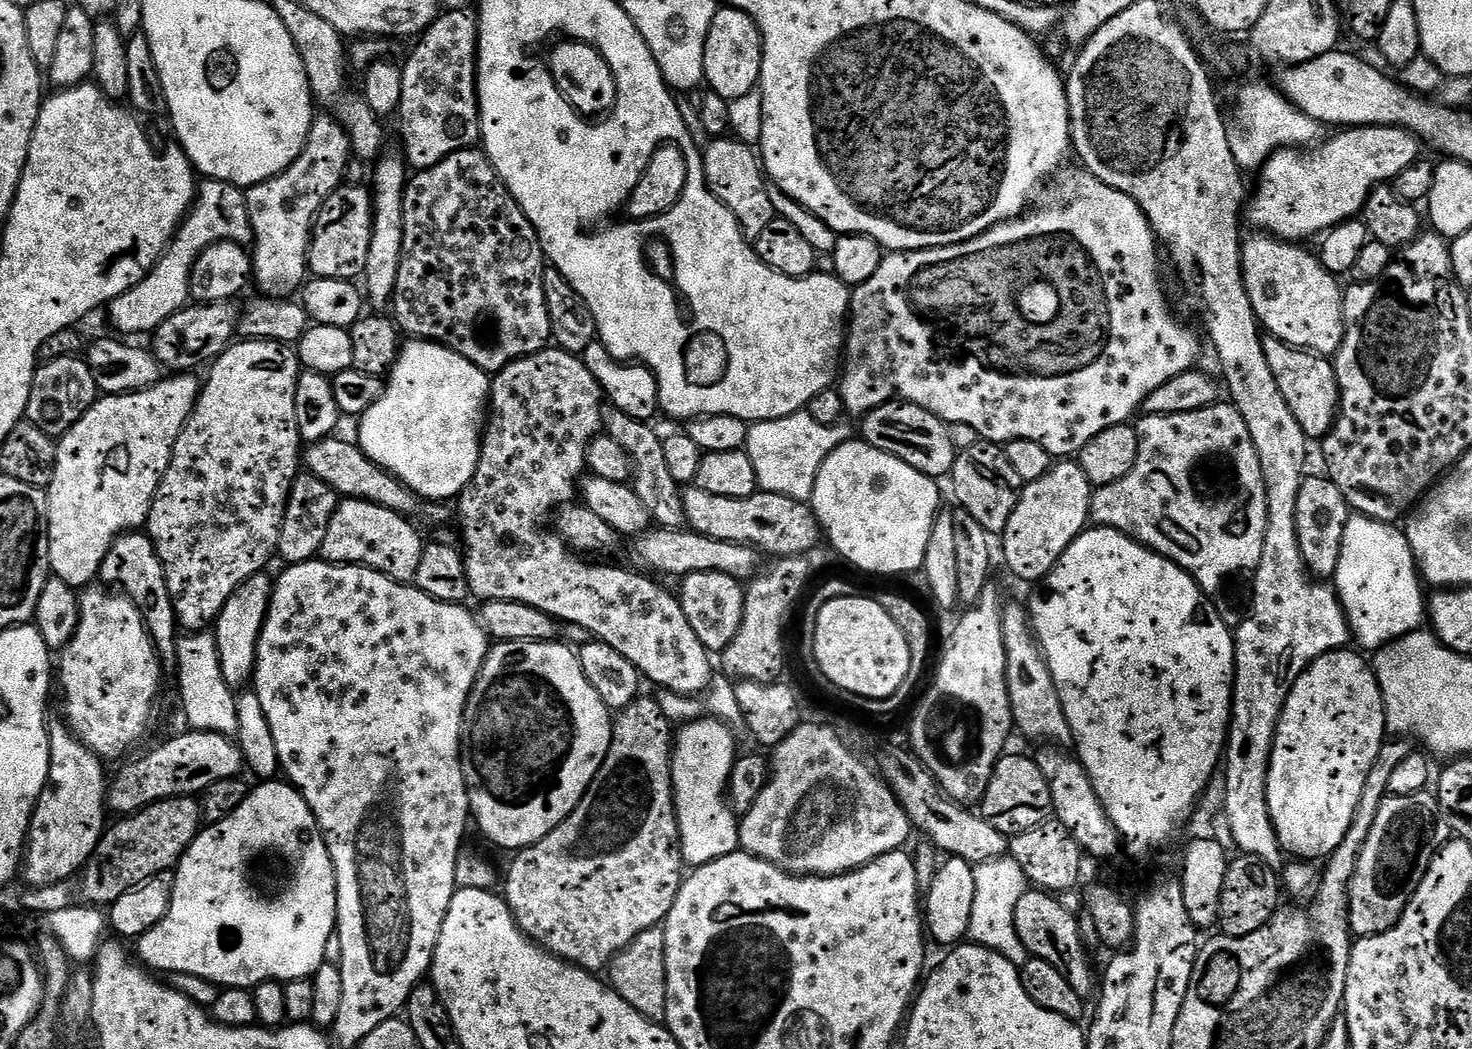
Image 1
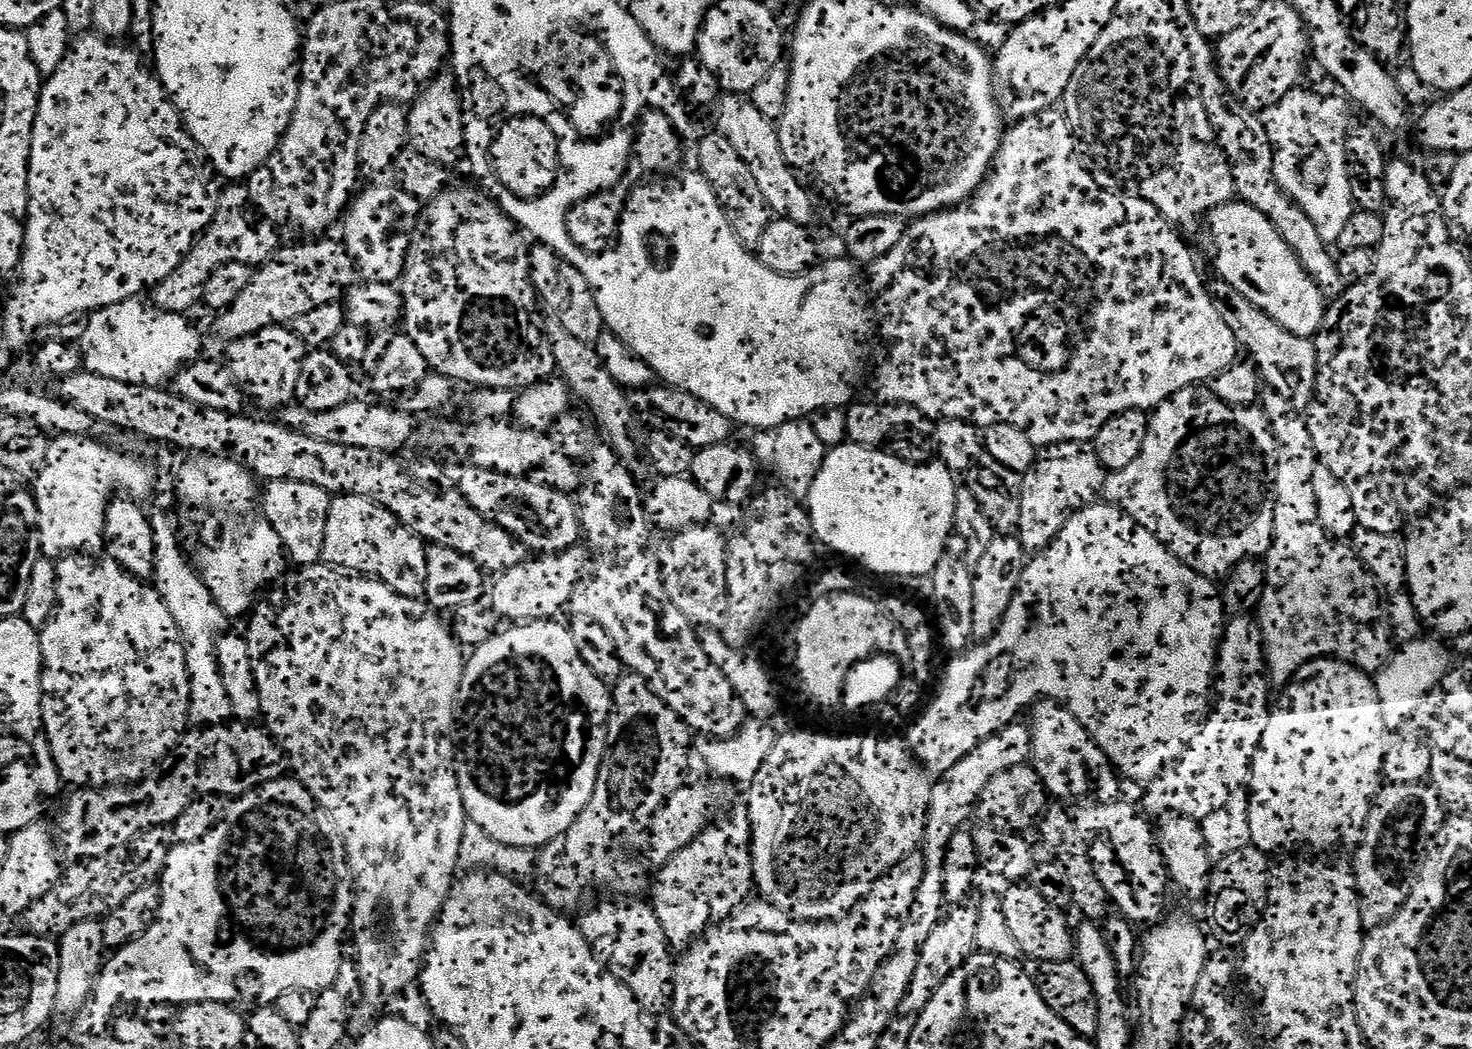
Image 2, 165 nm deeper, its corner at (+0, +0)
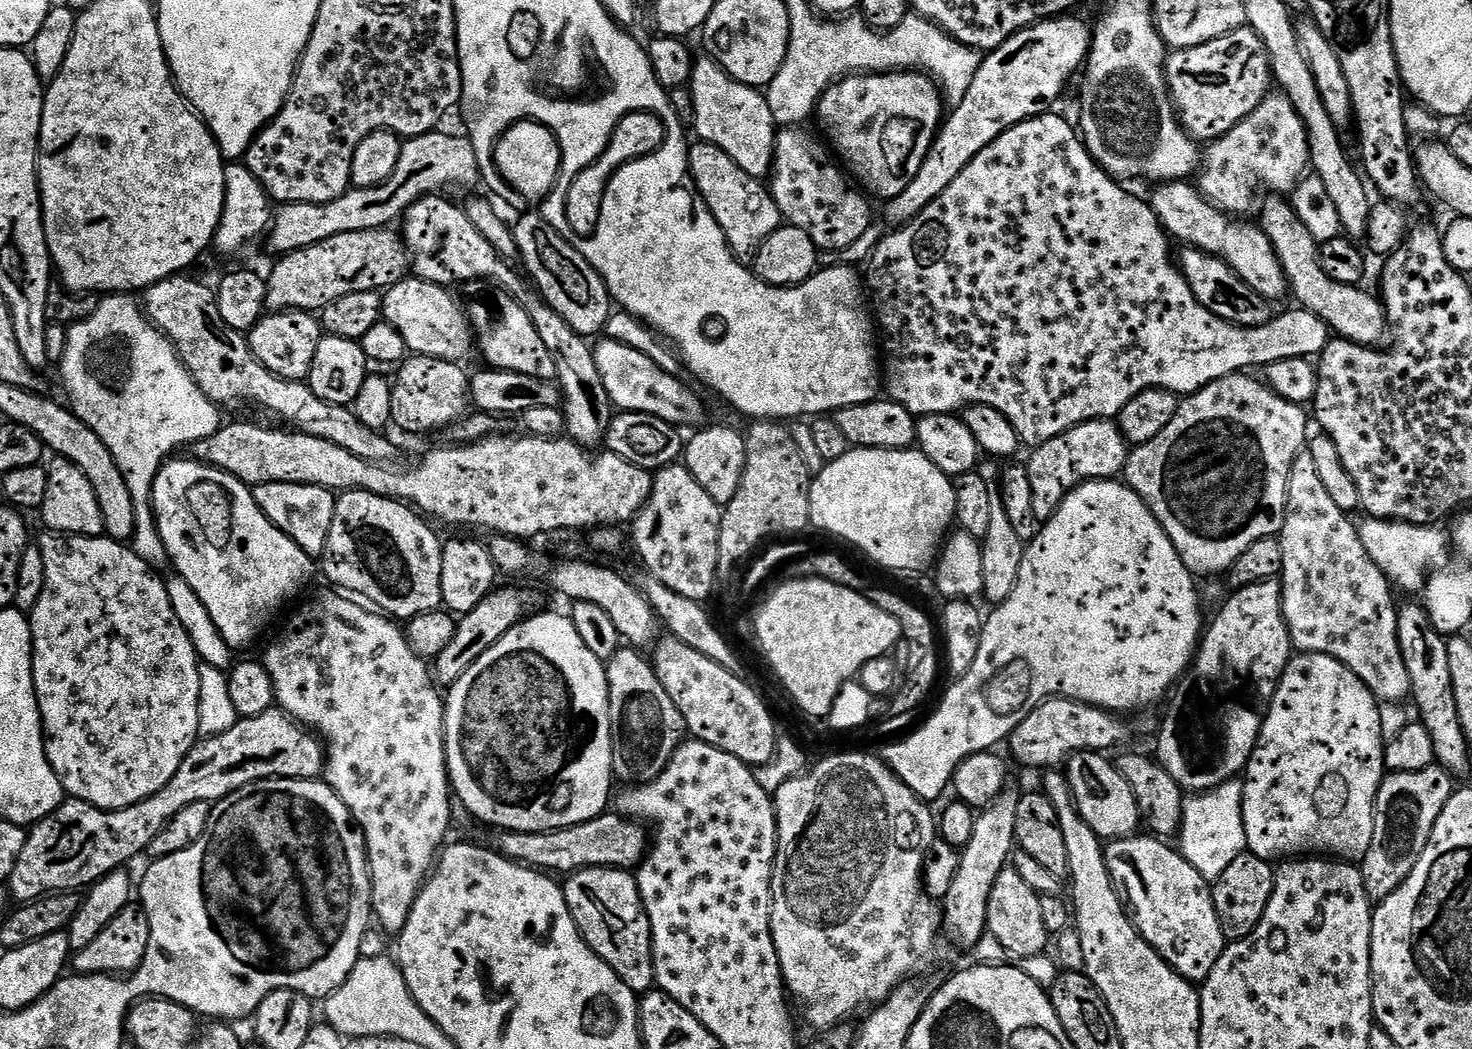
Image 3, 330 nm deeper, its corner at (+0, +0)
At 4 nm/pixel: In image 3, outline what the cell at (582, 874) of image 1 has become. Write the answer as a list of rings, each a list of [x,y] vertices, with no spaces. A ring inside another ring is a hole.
[[[621,646],[606,662],[604,673],[608,679],[608,705],[610,706],[610,726],[612,727],[612,775],[617,781],[625,780],[628,786],[646,784],[658,778],[686,739],[686,729],[678,706],[670,702],[670,694],[658,682],[658,674],[653,661],[644,657],[643,651],[631,646]]]

